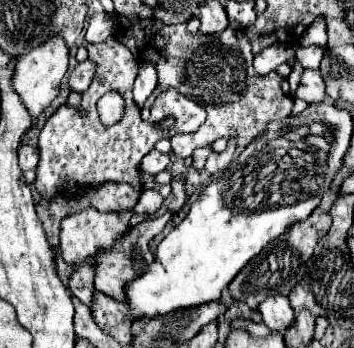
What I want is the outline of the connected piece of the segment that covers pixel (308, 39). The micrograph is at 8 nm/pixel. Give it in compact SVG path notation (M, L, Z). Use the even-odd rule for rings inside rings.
M318 16L318 18L316 18L316 22L306 30L306 34L302 34L300 44L302 44L302 46L312 46L312 44L326 46L326 40L328 40L326 20L324 20L322 16Z

